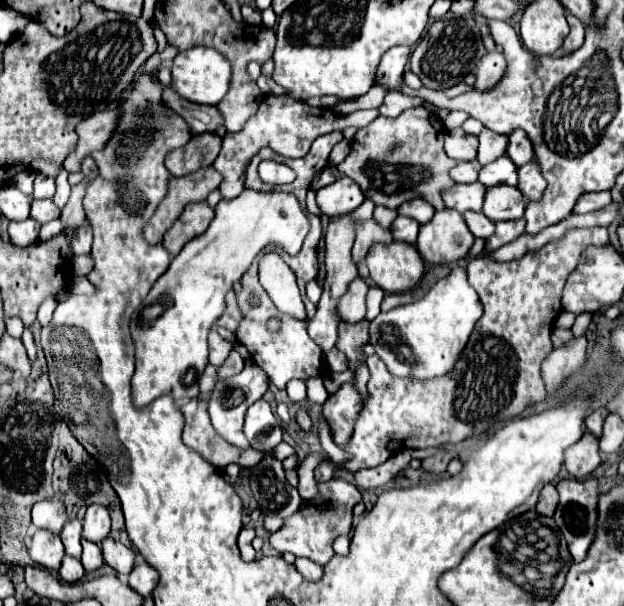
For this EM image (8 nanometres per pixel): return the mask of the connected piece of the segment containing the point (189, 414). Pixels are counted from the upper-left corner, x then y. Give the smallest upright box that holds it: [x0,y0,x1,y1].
[181,397,263,469]

